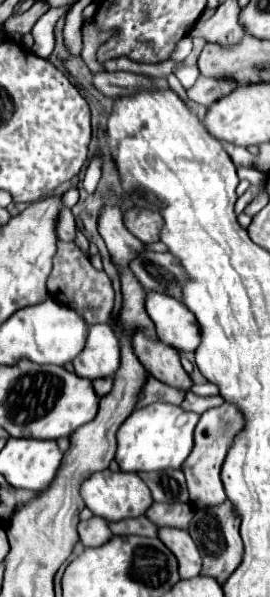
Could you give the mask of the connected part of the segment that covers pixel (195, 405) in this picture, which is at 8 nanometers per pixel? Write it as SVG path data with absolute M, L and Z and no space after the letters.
M189 391L189 393L185 395L185 401L181 403L181 407L187 409L187 411L193 411L193 413L197 413L197 415L201 415L201 413L205 413L207 409L217 407L217 405L221 405L221 403L223 403L223 397L221 397L221 395L199 397L199 395L195 395L195 393Z

